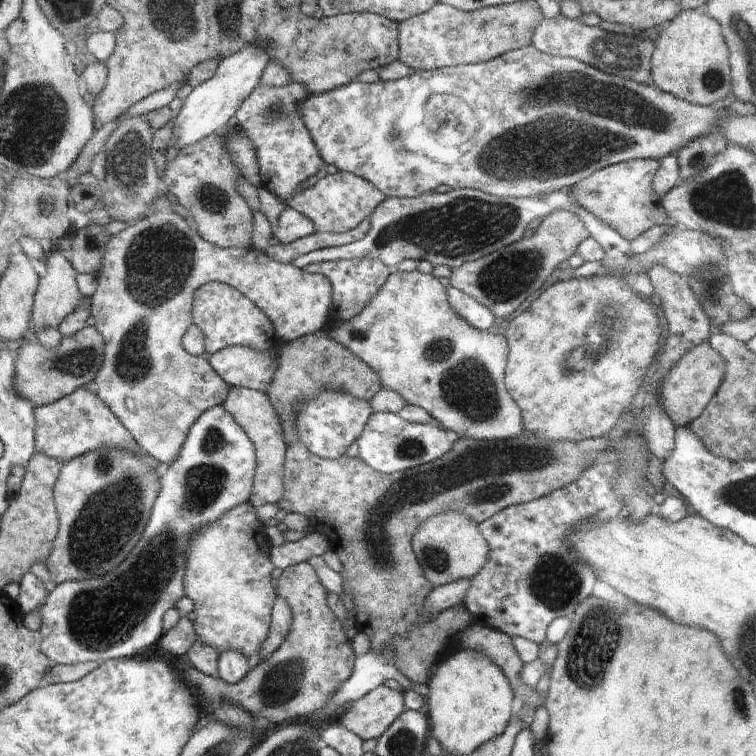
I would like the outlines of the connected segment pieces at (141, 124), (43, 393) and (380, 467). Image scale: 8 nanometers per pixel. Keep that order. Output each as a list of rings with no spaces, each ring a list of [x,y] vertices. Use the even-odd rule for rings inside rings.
[[[126,115],[120,118],[119,121],[114,120],[118,125],[102,147],[105,153],[105,178],[101,197],[104,203],[103,211],[114,220],[131,222],[153,212],[149,206],[163,189],[150,153],[154,130],[143,115]]]
[[[96,326],[84,327],[74,336],[63,337],[61,343],[50,349],[42,346],[31,334],[28,336],[29,342],[16,351],[15,355],[15,387],[17,391],[31,400],[31,403],[40,405],[49,405],[54,401],[60,400],[66,395],[72,394],[76,389],[82,389],[92,383],[97,377],[98,371],[104,362],[104,350],[106,350],[104,335]]]
[[[372,412],[366,426],[363,428],[363,433],[357,438],[359,448],[358,458],[378,472],[390,474],[399,473],[440,458],[452,448],[454,441],[458,438],[459,436],[454,431],[445,429],[432,421],[413,423],[403,419],[399,413]]]

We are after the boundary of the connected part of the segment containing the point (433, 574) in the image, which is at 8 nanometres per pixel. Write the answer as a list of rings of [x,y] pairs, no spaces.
[[[446,511],[427,518],[413,534],[411,547],[423,575],[436,588],[460,579],[471,579],[488,560],[489,546],[480,534],[478,524],[462,511]]]

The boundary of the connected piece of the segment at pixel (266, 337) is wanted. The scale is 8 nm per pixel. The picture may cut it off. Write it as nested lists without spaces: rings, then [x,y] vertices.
[[[220,281],[204,283],[195,290],[193,309],[191,312],[193,324],[205,336],[205,352],[218,352],[229,346],[247,346],[263,353],[273,351],[274,347],[282,346],[284,342],[277,338],[273,324],[249,298],[246,298],[238,288],[222,284]]]

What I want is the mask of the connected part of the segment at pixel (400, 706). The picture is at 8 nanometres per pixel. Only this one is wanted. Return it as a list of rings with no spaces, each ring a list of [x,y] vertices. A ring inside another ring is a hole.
[[[380,685],[348,705],[337,722],[365,741],[380,738],[404,711],[403,691]]]

